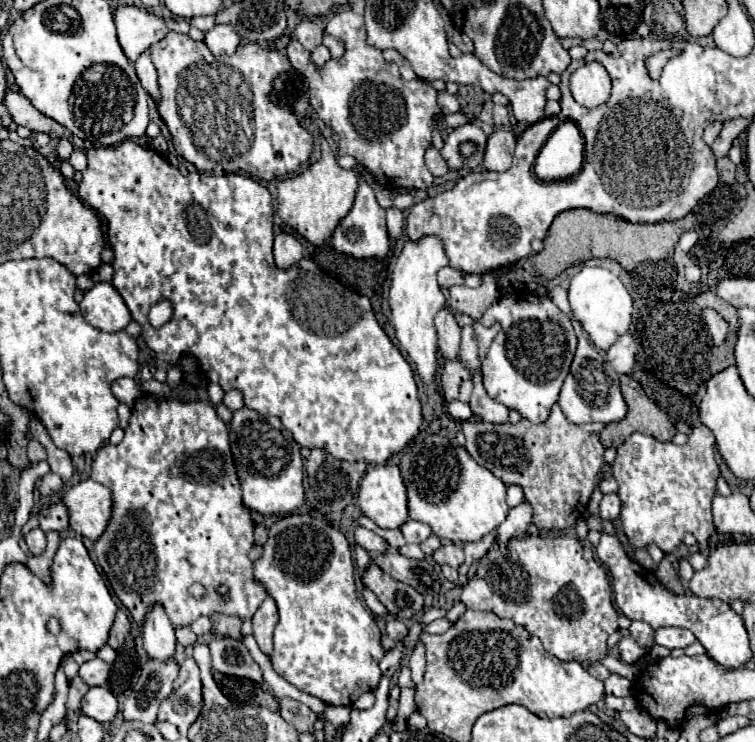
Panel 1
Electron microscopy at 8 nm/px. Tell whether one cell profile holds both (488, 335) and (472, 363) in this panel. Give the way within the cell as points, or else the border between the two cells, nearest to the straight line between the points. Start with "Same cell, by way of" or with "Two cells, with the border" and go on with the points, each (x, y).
Two cells, with the border (473, 326), (477, 338), (479, 361), (482, 362)

